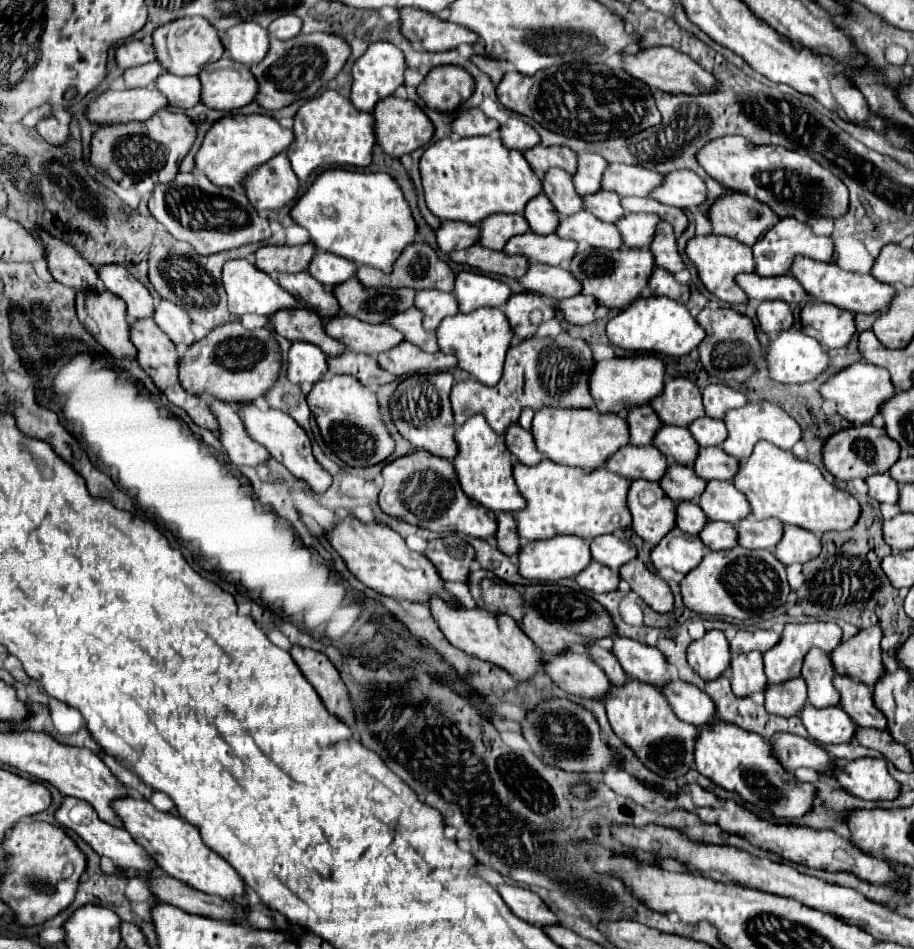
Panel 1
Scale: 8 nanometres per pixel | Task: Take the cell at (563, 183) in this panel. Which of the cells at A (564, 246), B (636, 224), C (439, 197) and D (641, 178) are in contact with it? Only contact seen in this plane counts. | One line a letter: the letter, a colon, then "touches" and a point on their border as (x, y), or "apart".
A: apart
B: apart
C: touches (541, 183)
D: apart

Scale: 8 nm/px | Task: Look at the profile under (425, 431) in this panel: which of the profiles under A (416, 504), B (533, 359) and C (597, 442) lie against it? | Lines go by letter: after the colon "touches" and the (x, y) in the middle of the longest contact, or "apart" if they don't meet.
A: touches (433, 453)
B: touches (451, 405)
C: apart

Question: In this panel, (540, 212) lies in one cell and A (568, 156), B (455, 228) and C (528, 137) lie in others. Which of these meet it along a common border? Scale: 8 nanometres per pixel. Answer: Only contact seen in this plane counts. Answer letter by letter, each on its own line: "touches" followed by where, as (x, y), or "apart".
A: apart
B: apart
C: apart

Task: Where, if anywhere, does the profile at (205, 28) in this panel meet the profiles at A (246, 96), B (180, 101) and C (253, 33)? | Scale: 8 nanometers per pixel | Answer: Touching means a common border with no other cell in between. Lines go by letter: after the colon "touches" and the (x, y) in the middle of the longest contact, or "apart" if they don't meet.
A: touches (209, 63)
B: touches (179, 75)
C: touches (221, 44)

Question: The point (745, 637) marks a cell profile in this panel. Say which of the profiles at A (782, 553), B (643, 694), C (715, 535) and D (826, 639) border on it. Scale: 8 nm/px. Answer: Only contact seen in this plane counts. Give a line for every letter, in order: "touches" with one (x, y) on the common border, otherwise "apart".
A: apart
B: apart
C: apart
D: touches (774, 644)

